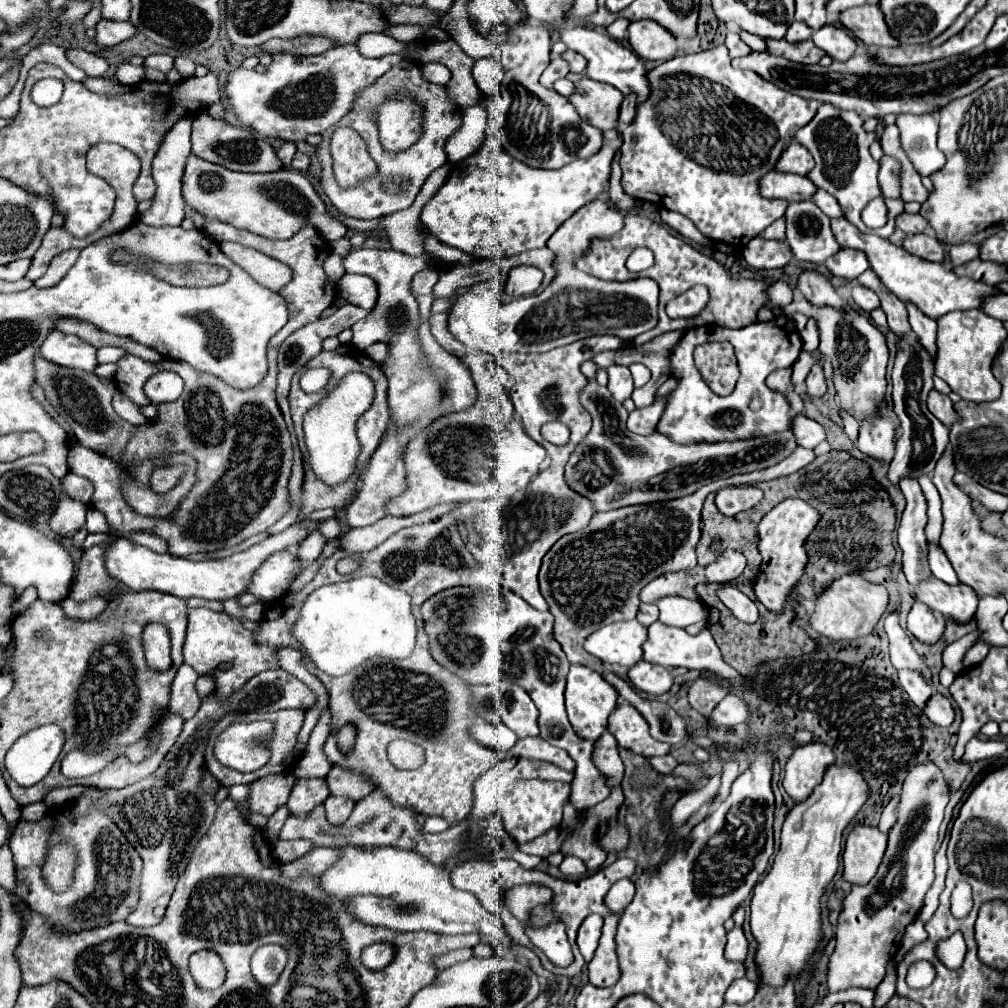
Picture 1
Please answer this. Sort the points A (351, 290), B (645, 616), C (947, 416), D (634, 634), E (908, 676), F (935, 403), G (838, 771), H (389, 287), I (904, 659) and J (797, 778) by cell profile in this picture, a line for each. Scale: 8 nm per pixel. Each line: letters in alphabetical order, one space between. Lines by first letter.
A
B
C F
D
E
G
H
I
J

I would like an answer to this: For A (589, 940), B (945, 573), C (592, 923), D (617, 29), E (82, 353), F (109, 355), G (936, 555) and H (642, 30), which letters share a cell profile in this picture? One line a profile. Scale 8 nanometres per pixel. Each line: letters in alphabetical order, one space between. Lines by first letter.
A C
B G
D
E
F
H

